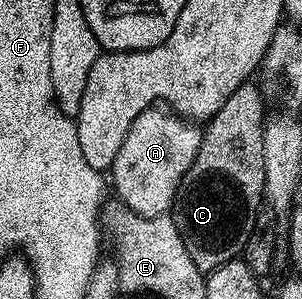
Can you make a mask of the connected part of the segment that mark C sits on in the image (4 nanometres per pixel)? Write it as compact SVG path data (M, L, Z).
M247 81L233 90L233 94L229 96L228 101L221 106L221 110L208 120L206 126L203 128L203 141L197 150L197 158L193 158L193 166L189 166L187 173L181 178L179 189L175 195L175 202L173 205L173 219L177 230L181 234L181 238L185 242L185 250L189 250L189 258L193 258L193 266L197 266L197 270L201 273L212 272L217 270L217 266L221 266L225 262L242 257L243 247L249 242L249 238L255 232L255 217L259 215L261 209L265 204L265 193L263 187L265 186L265 150L263 149L263 130L267 121L267 113L265 114L265 101L262 89L254 85L254 81Z

